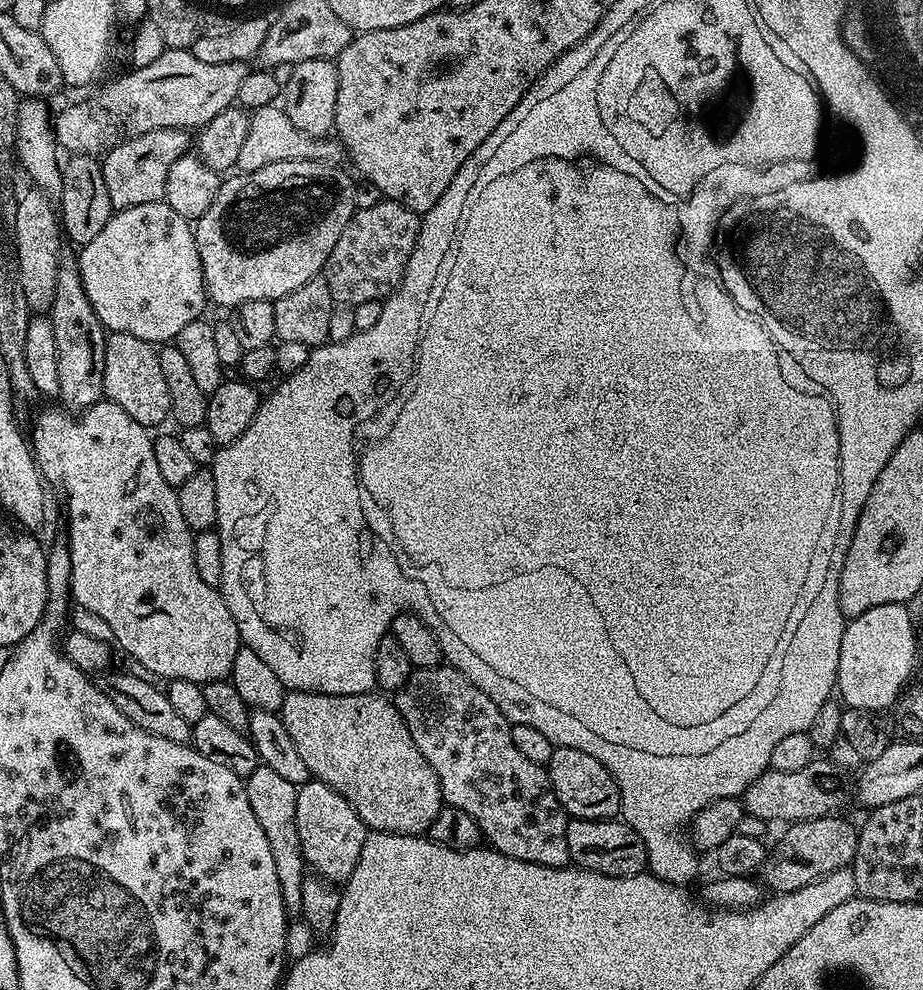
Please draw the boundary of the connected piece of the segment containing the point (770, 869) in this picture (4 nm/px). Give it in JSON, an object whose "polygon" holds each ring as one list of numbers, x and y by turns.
{"polygon":[[829,814,798,820,787,825,784,837,770,848,767,859,758,871,758,880,771,893,793,892,802,890,802,886,813,884,839,868,851,865,856,853,857,825,843,820,843,815]]}

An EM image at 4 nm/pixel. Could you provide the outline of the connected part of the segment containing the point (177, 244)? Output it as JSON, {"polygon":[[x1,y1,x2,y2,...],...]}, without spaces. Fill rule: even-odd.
{"polygon":[[159,200,113,211,101,232,79,249,78,263,86,298,108,332,134,334,160,346,175,341,182,326,205,315,204,275,193,225]]}

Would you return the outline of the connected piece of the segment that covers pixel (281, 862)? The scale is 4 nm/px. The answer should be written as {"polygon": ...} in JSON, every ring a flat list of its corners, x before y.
{"polygon":[[258,766,247,776,244,789,250,798,250,810,254,810,254,818,258,818,258,823,266,834,266,842,270,842,270,854,274,854,274,870,280,879,284,907,289,913,299,913,302,906,300,887,306,875,306,865,300,849,296,821,297,785,286,782,286,778,281,778,275,770]]}

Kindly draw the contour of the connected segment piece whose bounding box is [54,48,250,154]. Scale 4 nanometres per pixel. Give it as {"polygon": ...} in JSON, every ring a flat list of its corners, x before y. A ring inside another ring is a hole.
{"polygon":[[169,48,161,56,154,58,154,62,141,68,133,67,132,72,110,81,93,96,86,97,81,104,72,104,60,113,57,111,54,116,56,143,68,154,100,154,125,137,141,136,150,130,199,130,210,122,210,118,214,118,214,114,222,114,222,110,236,104,238,86,242,86,249,70,249,65,245,62,211,64,194,58,192,51,187,48]]}

